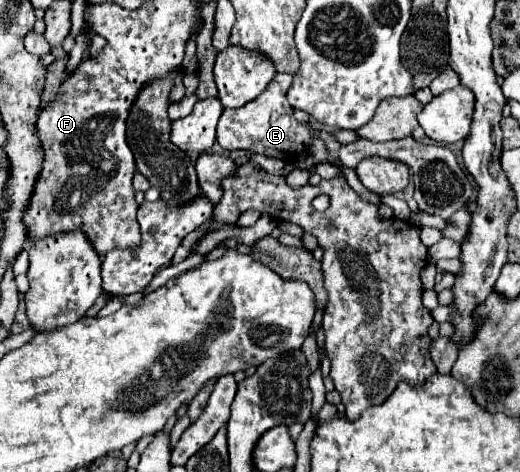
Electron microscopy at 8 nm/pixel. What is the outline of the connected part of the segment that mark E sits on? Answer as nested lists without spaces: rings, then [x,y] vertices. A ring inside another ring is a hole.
[[[276,74],[274,80],[270,82],[270,86],[262,92],[262,96],[254,98],[250,104],[244,104],[242,108],[224,110],[224,114],[218,122],[216,142],[226,152],[248,150],[252,154],[264,154],[270,158],[296,160],[296,158],[302,158],[310,150],[314,138],[320,138],[320,140],[324,140],[330,156],[338,158],[340,142],[334,138],[334,134],[330,134],[326,130],[316,130],[310,124],[300,124],[294,118],[294,110],[290,108],[288,100],[286,100],[286,92],[288,92],[290,84],[292,84],[290,74]]]

